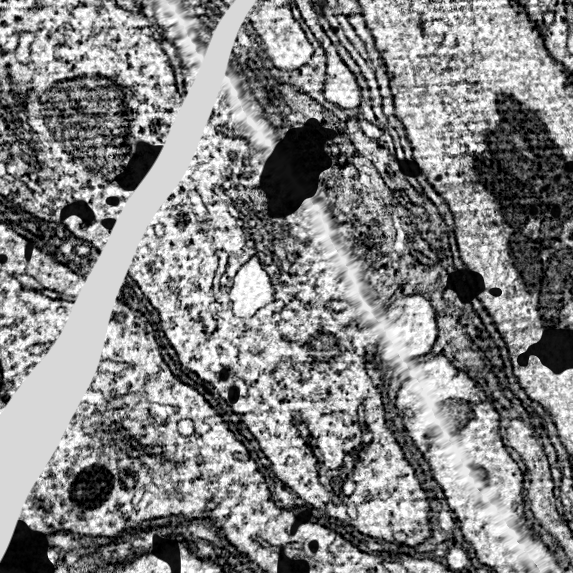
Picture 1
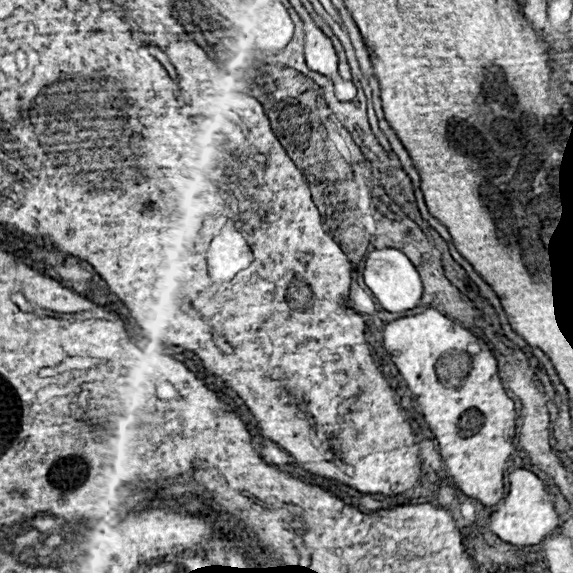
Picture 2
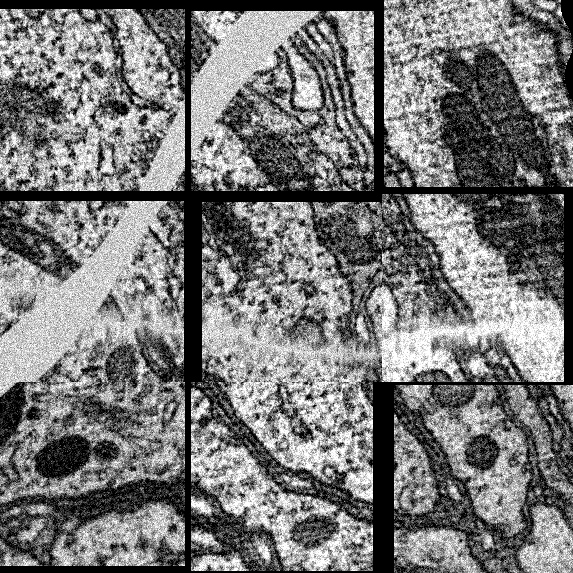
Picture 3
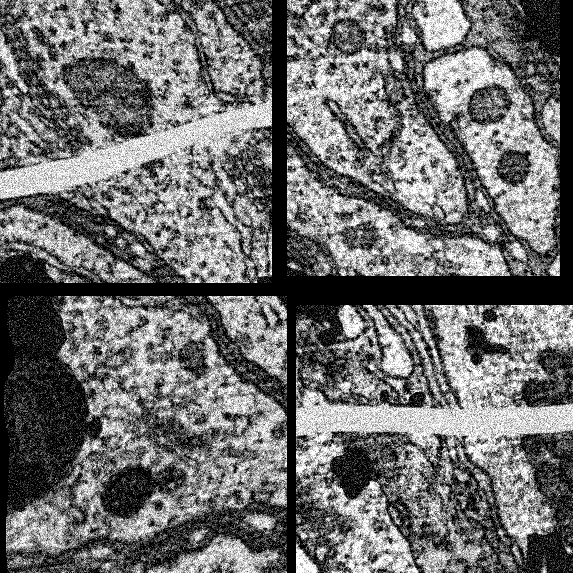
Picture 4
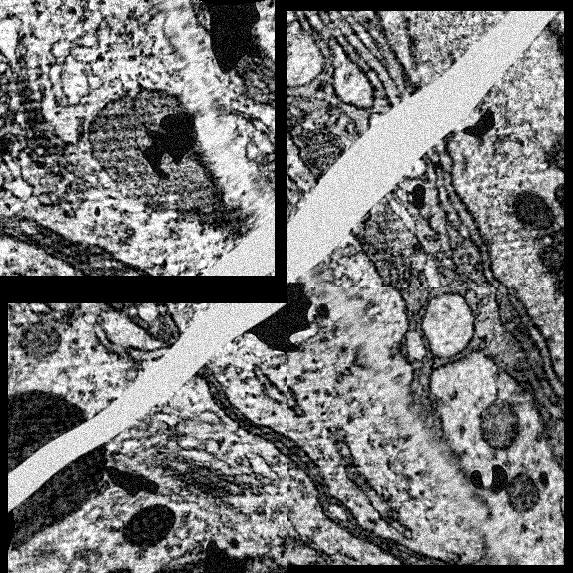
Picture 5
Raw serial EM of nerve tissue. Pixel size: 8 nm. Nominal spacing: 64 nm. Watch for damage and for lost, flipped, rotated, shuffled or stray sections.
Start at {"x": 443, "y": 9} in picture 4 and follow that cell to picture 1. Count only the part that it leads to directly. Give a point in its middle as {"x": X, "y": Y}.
{"x": 410, "y": 321}

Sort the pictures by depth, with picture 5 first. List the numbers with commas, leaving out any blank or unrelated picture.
5, 2, 1, 4, 3

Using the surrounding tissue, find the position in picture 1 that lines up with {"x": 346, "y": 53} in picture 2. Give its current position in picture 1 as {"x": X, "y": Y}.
{"x": 369, "y": 91}

